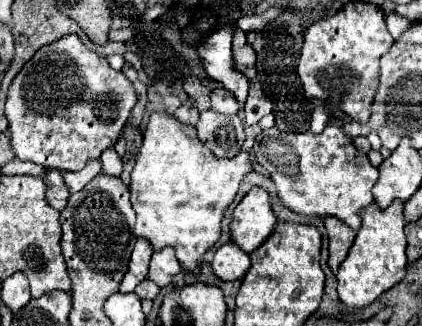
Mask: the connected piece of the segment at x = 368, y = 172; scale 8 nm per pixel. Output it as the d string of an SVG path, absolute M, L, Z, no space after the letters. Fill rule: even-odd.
M276 127L264 129L256 139L254 151L258 163L268 171L274 171L276 193L280 201L296 213L310 217L334 215L350 229L360 229L358 209L370 205L372 187L378 179L378 169L368 163L368 157L360 153L340 127L326 127L322 133L282 133ZM272 145L272 163L266 155L266 147Z

